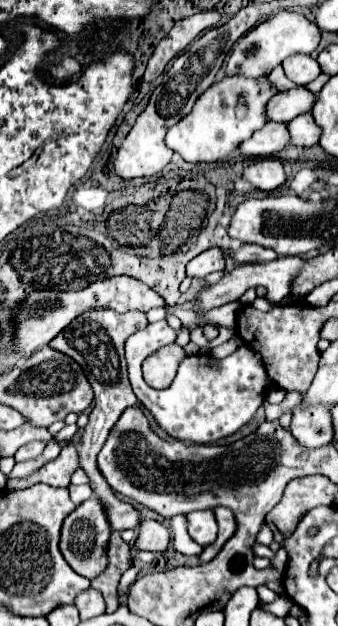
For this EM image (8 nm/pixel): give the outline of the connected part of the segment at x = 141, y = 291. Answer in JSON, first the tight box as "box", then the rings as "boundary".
{"box":[16,276,166,356],"boundary":[[[112,276],[104,278],[98,282],[88,284],[82,290],[76,292],[34,292],[30,296],[30,304],[26,304],[22,310],[16,312],[16,344],[22,350],[24,356],[30,356],[32,352],[40,350],[46,346],[52,338],[56,338],[76,316],[88,312],[88,310],[116,310],[116,312],[128,312],[128,310],[138,310],[138,312],[148,312],[152,308],[166,308],[166,302],[150,290],[146,284],[140,280],[134,280],[130,276]]]}

